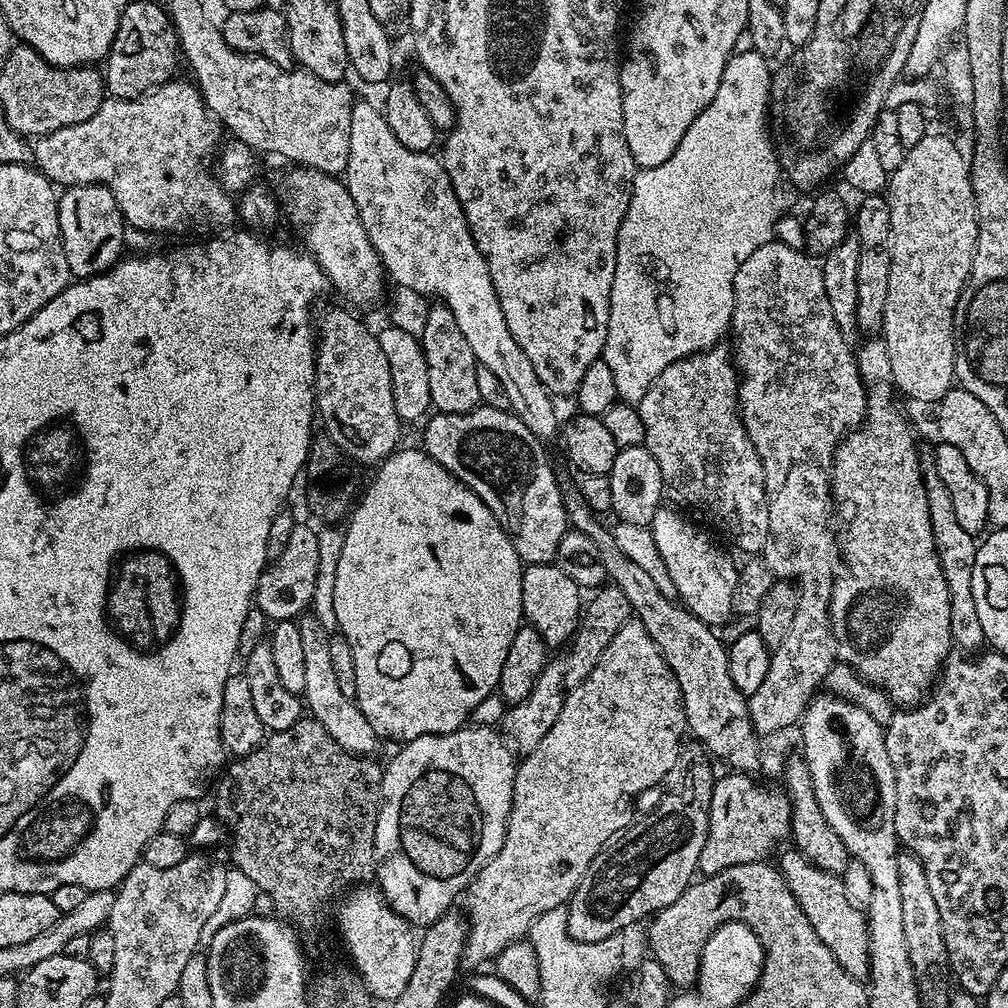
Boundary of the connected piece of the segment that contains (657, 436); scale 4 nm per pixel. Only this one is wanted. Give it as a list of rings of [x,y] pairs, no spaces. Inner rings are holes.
[[[717,346],[708,349],[707,352],[695,352],[692,356],[687,356],[670,366],[666,366],[666,370],[662,370],[662,374],[658,374],[658,378],[654,378],[650,390],[646,390],[646,394],[638,407],[640,417],[642,418],[642,426],[646,426],[646,438],[644,439],[643,447],[648,448],[650,454],[654,454],[654,462],[658,462],[658,470],[662,470],[662,478],[664,479],[665,485],[671,491],[673,488],[686,503],[693,504],[700,512],[705,512],[708,515],[709,522],[722,535],[729,536],[732,539],[734,547],[748,552],[744,554],[763,553],[768,531],[770,530],[768,495],[764,489],[764,471],[762,470],[762,462],[758,458],[758,450],[754,450],[754,442],[750,442],[750,438],[744,429],[744,422],[741,420],[738,411],[738,369],[734,363],[733,353],[729,349],[727,352],[724,346]]]

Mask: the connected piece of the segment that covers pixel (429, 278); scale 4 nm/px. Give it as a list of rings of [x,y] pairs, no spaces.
[[[357,99],[350,114],[350,154],[348,165],[344,167],[342,179],[348,186],[350,198],[358,206],[358,214],[374,250],[380,256],[387,279],[420,296],[436,296],[454,314],[458,327],[462,330],[470,350],[474,350],[479,364],[486,366],[506,386],[510,398],[510,409],[541,442],[548,442],[552,435],[557,435],[556,408],[554,397],[543,382],[534,374],[530,358],[514,342],[510,326],[502,314],[494,282],[490,278],[488,263],[478,250],[474,238],[468,229],[462,206],[452,189],[450,178],[446,174],[441,157],[432,152],[415,152],[406,150],[390,130],[383,111],[368,100]]]

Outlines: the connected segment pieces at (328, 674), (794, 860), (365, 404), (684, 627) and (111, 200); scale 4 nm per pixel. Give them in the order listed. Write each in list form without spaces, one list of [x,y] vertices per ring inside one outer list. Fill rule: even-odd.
[[[304,614],[298,620],[298,634],[302,634],[302,650],[305,660],[306,686],[302,693],[303,703],[310,711],[311,719],[326,726],[326,734],[338,742],[342,750],[352,752],[356,756],[371,757],[381,737],[377,736],[374,726],[366,722],[366,714],[356,705],[353,697],[342,694],[338,686],[338,678],[334,675],[334,660],[330,658],[330,642],[332,636],[324,629],[322,622],[311,614]]]
[[[789,850],[779,853],[778,867],[786,878],[790,892],[794,894],[798,906],[802,906],[802,914],[814,926],[814,934],[826,942],[826,950],[834,954],[836,961],[855,980],[864,982],[872,971],[872,955],[870,954],[870,934],[868,933],[868,917],[863,907],[852,903],[846,894],[843,879],[837,873],[827,872],[818,866],[809,864],[801,852]]]
[[[332,308],[321,320],[319,317],[315,407],[319,423],[324,423],[323,431],[349,461],[371,466],[379,465],[397,451],[402,427],[400,415],[394,410],[390,362],[386,362],[376,338],[375,331],[371,332],[344,308]]]
[[[579,494],[565,495],[564,508],[568,512],[569,525],[575,531],[586,534],[590,542],[594,542],[602,558],[605,577],[616,584],[618,590],[622,590],[622,594],[626,594],[633,617],[640,620],[642,626],[646,626],[646,634],[654,638],[662,658],[666,658],[684,699],[687,731],[691,735],[693,732],[696,735],[693,737],[703,744],[717,761],[725,760],[729,769],[745,774],[755,773],[755,768],[760,764],[762,740],[752,727],[747,699],[740,693],[738,686],[734,686],[734,678],[730,678],[725,641],[720,641],[712,633],[715,631],[692,615],[683,603],[662,594],[654,578],[650,578],[650,574],[646,574],[646,570],[642,570],[642,566],[638,566],[634,558],[626,558],[626,554],[618,550],[618,542],[614,542],[612,537],[612,528],[604,525],[600,521],[603,519],[588,509]]]
[[[74,184],[59,193],[58,222],[66,250],[66,262],[73,277],[87,278],[115,266],[125,251],[126,221],[114,194],[101,184]]]

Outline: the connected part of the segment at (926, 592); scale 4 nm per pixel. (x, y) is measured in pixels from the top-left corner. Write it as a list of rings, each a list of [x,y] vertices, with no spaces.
[[[868,338],[861,348],[855,349],[856,365],[866,385],[868,407],[864,414],[864,423],[859,428],[848,433],[836,447],[836,455],[832,458],[832,494],[837,505],[845,504],[852,511],[848,520],[848,529],[844,532],[844,572],[832,581],[832,597],[828,607],[828,623],[832,629],[834,652],[843,663],[848,664],[862,678],[872,684],[877,684],[884,693],[892,699],[896,706],[915,706],[929,695],[930,689],[935,685],[944,661],[953,651],[952,631],[950,630],[950,590],[946,586],[946,578],[942,574],[942,566],[936,557],[936,543],[934,530],[930,526],[930,506],[926,506],[926,486],[920,456],[916,453],[916,440],[912,437],[912,428],[908,425],[906,417],[900,413],[896,400],[892,397],[894,385],[892,371],[890,370],[890,350],[886,350],[886,342],[882,338]]]

